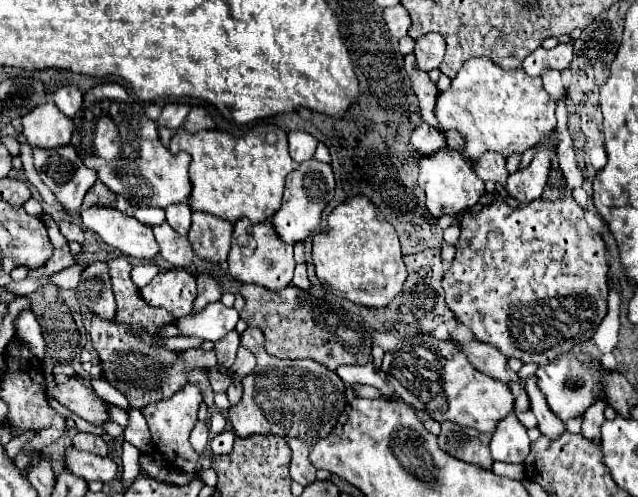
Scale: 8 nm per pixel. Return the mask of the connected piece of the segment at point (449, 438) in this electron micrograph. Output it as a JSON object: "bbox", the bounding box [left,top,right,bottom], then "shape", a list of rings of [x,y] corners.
{"bbox":[438,422,494,470],"shape":[[[442,422],[442,430],[438,434],[438,444],[446,454],[450,454],[454,458],[478,464],[486,470],[492,468],[494,460],[488,450],[490,434],[476,432],[472,428],[464,428],[454,422]]]}

